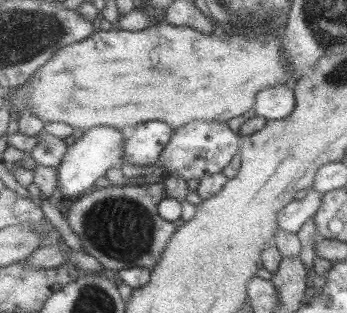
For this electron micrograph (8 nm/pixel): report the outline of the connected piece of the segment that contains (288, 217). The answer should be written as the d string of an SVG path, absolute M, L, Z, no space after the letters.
M314 188L308 189L304 199L290 202L278 214L277 230L297 234L298 230L302 228L302 224L309 218L312 218L320 208L323 195L315 191Z

